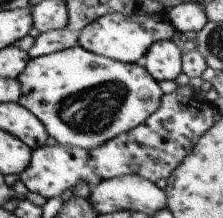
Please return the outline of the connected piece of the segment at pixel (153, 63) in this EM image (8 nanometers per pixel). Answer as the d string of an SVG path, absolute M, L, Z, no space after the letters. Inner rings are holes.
M171 39L157 41L144 56L143 66L160 82L175 80L183 73L182 50Z

